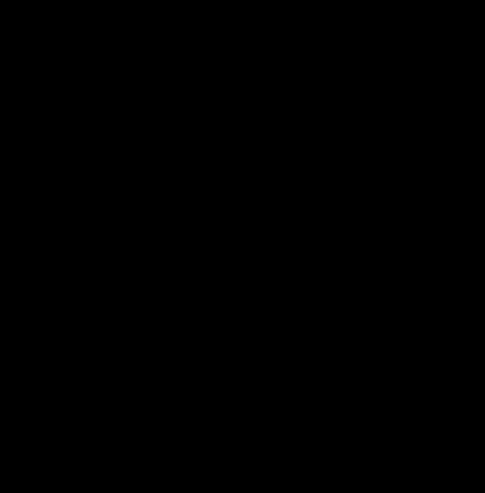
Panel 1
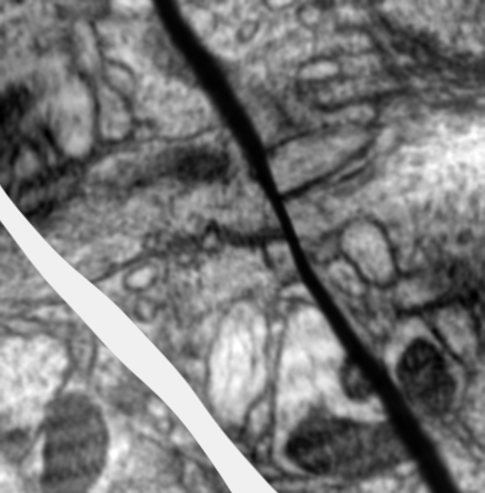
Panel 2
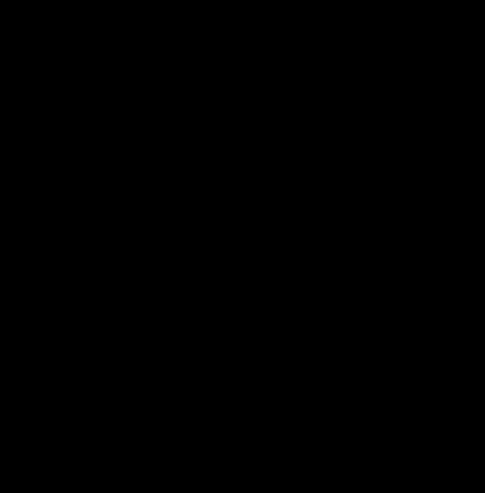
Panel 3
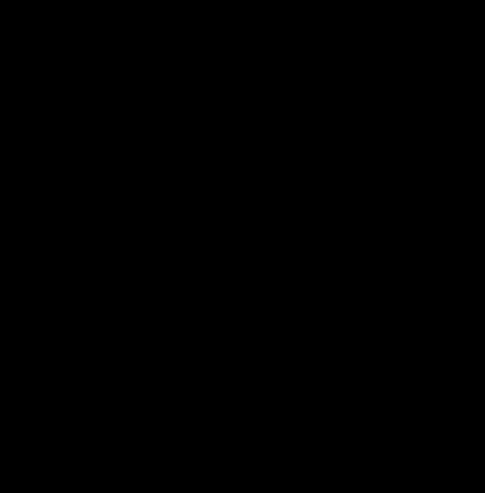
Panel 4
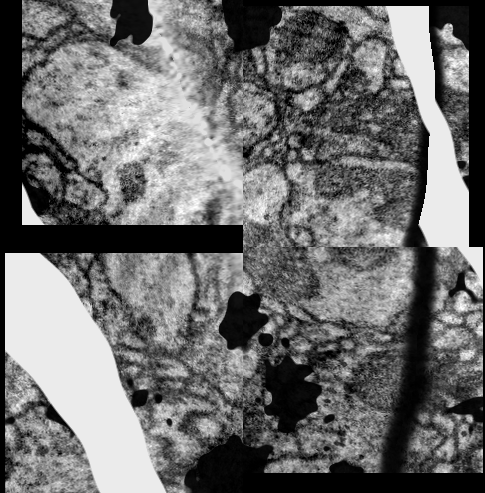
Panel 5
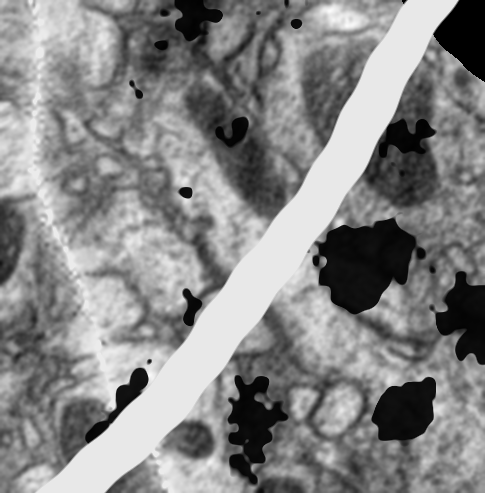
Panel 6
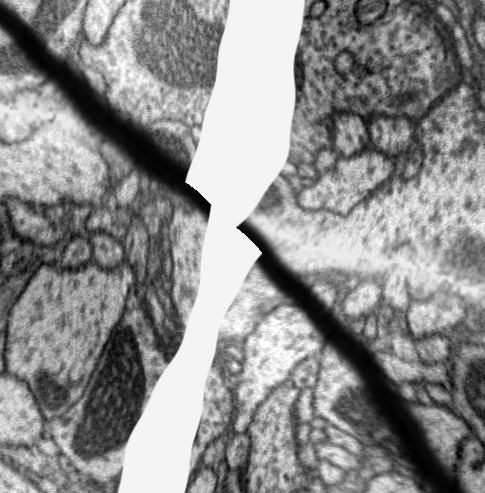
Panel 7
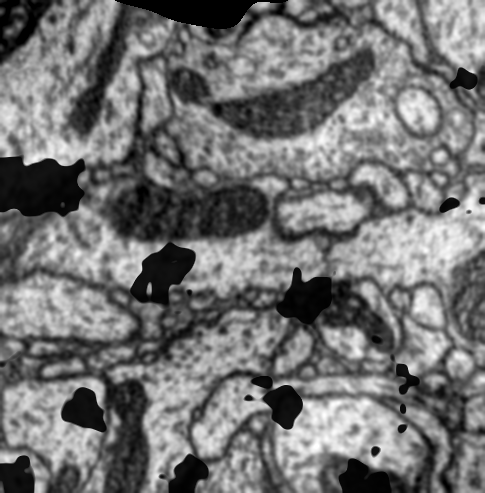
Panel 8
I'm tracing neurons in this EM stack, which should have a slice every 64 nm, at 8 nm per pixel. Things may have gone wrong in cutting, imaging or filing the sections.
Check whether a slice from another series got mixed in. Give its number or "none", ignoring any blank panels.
5

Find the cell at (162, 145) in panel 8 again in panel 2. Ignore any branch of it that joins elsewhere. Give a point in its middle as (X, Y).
(118, 76)

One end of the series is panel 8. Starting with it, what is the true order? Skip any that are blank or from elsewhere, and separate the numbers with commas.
8, 7, 6, 2

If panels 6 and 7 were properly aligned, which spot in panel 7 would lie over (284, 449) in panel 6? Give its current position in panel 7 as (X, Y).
(430, 342)

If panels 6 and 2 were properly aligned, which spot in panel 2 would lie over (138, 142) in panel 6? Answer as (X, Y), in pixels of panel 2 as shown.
(122, 250)

